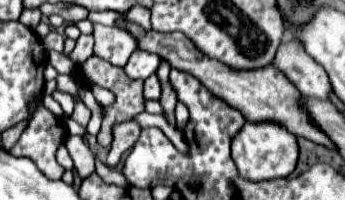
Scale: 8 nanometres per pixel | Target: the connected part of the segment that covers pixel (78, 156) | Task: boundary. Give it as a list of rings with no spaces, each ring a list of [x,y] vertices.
[[[68,136],[66,138],[66,148],[70,152],[70,158],[74,162],[74,170],[80,178],[86,178],[94,172],[94,154],[90,148],[84,144],[82,136]]]

